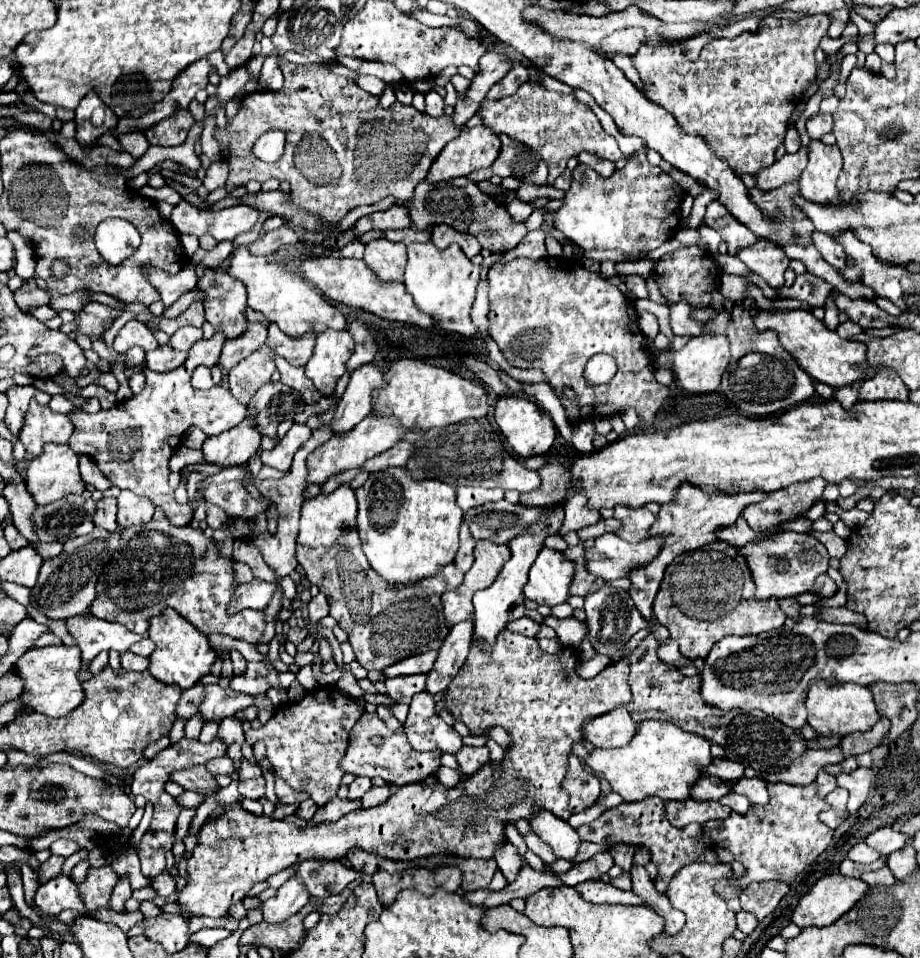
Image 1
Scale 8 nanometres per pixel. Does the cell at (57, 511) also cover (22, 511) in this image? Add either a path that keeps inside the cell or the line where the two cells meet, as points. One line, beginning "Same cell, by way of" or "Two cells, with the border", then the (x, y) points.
Two cells, with the border (37, 505), (36, 511), (33, 515), (33, 521), (35, 524), (36, 532), (38, 533), (41, 542)

